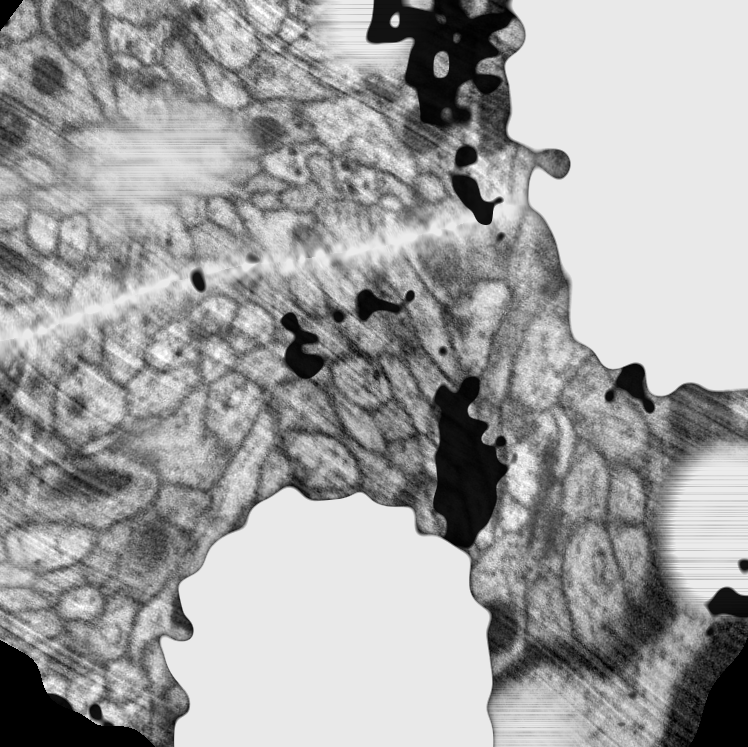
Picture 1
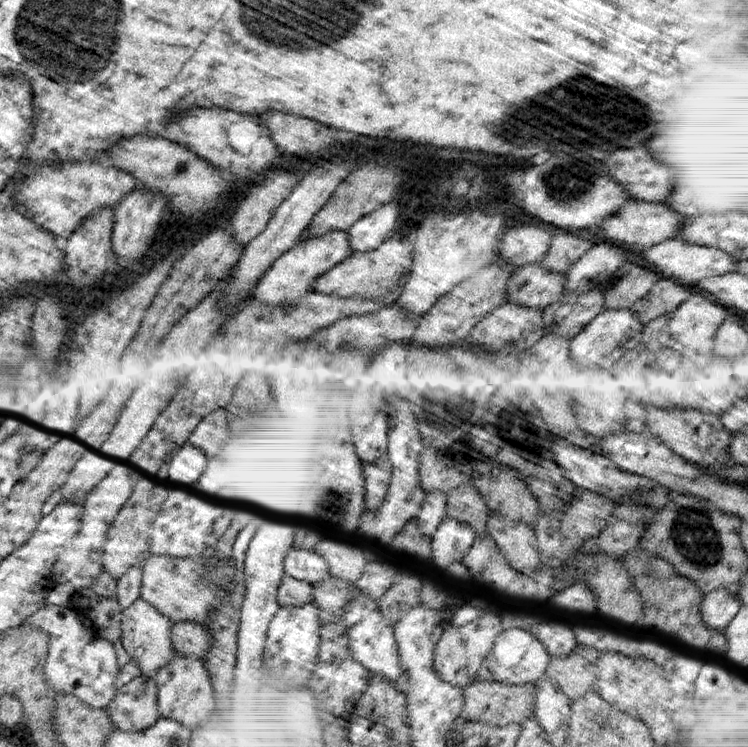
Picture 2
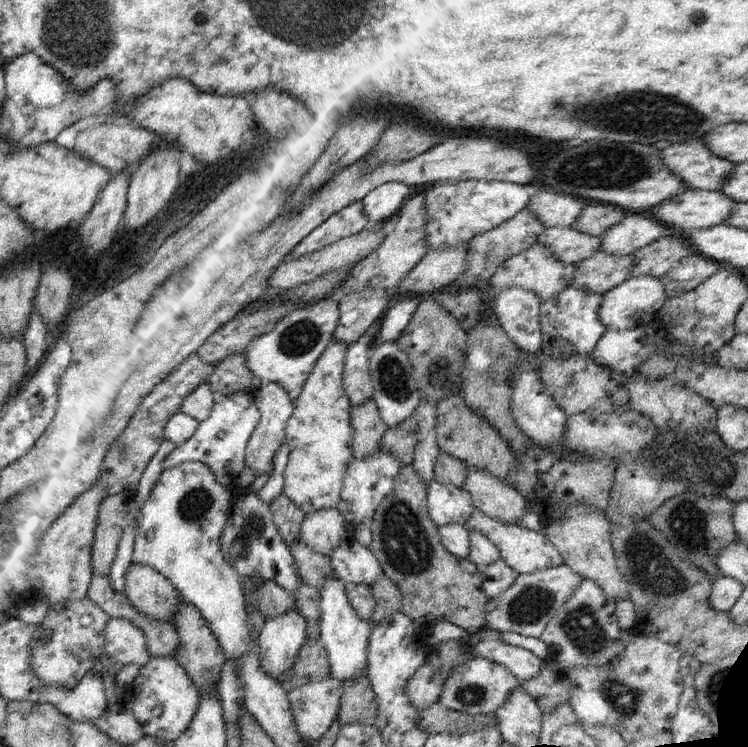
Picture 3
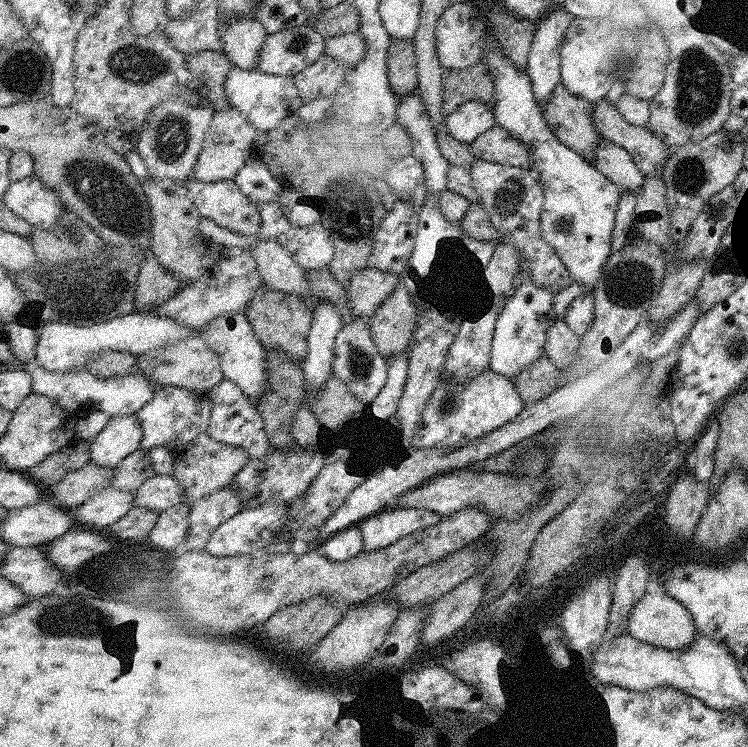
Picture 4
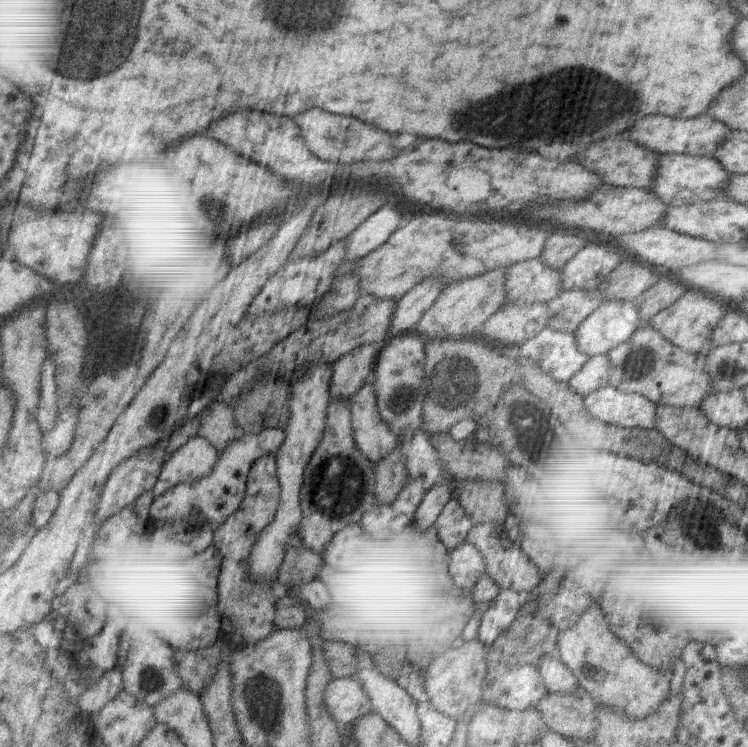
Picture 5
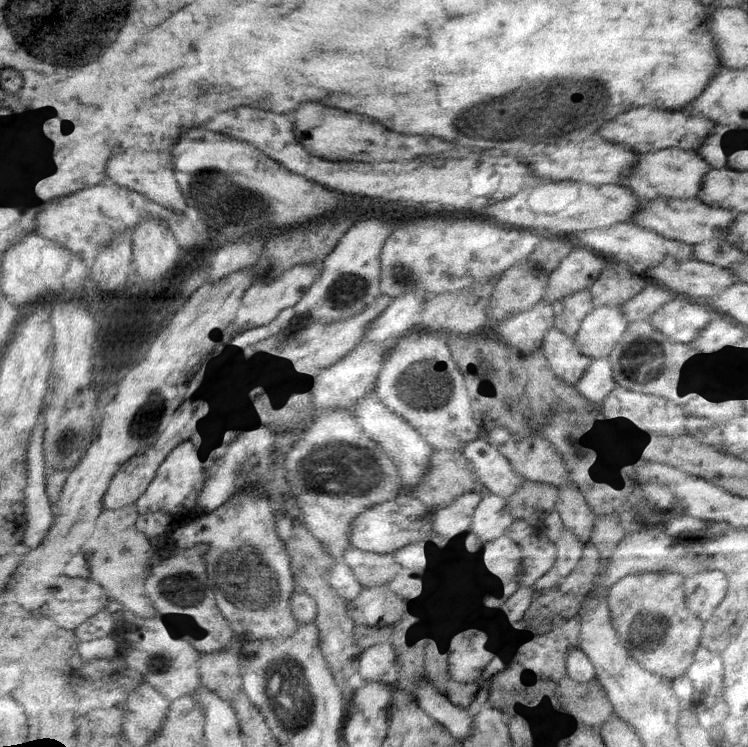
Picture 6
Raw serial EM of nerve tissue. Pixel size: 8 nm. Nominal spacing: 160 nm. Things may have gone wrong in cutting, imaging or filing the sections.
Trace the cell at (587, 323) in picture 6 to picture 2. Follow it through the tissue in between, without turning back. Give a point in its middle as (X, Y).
(614, 332)

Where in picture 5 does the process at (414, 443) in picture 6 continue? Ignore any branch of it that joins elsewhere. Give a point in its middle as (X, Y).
(374, 438)

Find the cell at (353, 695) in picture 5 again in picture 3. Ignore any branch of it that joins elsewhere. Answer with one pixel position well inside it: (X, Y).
(316, 706)

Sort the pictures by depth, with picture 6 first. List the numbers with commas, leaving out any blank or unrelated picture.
6, 5, 2, 3, 4, 1

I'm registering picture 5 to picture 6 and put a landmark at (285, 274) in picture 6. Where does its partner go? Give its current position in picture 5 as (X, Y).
(285, 282)

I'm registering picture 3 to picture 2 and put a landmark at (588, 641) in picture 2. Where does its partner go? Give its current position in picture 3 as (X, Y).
(569, 672)

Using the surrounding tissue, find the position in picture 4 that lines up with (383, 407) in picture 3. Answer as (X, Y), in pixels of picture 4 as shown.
(362, 327)

